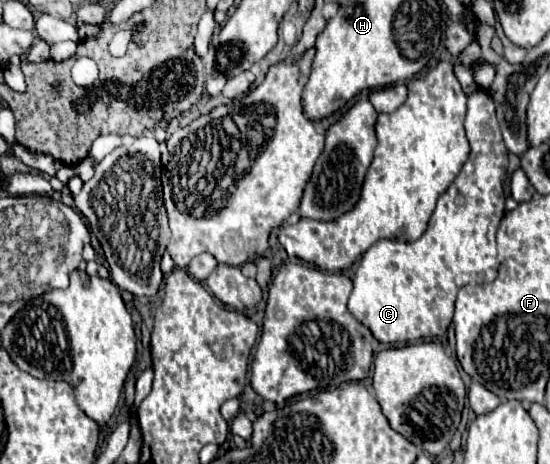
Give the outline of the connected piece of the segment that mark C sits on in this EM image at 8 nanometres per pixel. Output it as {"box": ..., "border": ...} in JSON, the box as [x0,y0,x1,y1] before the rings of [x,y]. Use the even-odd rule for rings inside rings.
{"box":[348,92,508,344],"border":[[[476,92],[468,98],[464,126],[472,148],[470,158],[456,180],[438,198],[424,236],[408,244],[378,240],[362,256],[354,274],[348,310],[382,344],[412,344],[420,338],[446,334],[458,290],[466,284],[492,282],[498,274],[496,230],[504,216],[503,178],[508,166],[508,150],[502,142],[494,102],[488,92]]]}

